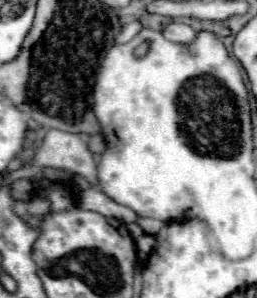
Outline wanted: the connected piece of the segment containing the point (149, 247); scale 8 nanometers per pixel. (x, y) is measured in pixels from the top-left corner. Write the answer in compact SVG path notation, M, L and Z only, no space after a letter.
M141 235L141 237L137 237L135 241L137 241L137 249L139 249L141 253L145 253L145 255L149 255L149 253L153 251L155 243L157 243L153 235Z

